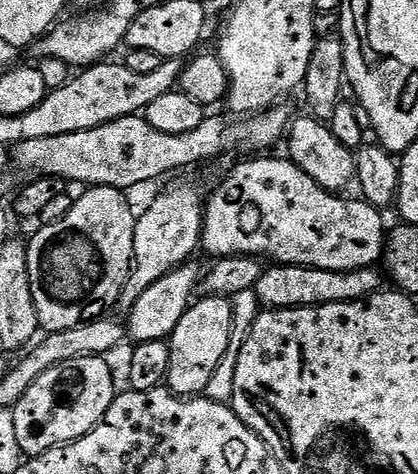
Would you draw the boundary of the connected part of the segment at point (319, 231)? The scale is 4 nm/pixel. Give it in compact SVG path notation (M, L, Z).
M247 158L244 164L239 164L219 184L219 189L212 196L208 195L205 200L205 211L203 214L203 238L201 241L202 251L207 251L211 258L222 258L224 256L249 256L262 258L276 265L297 264L301 268L324 268L325 270L337 270L338 272L355 272L358 268L369 268L378 265L385 256L385 227L383 228L384 213L374 208L362 198L356 200L342 200L339 194L332 194L315 184L309 174L305 174L290 159L263 160L267 158Z

